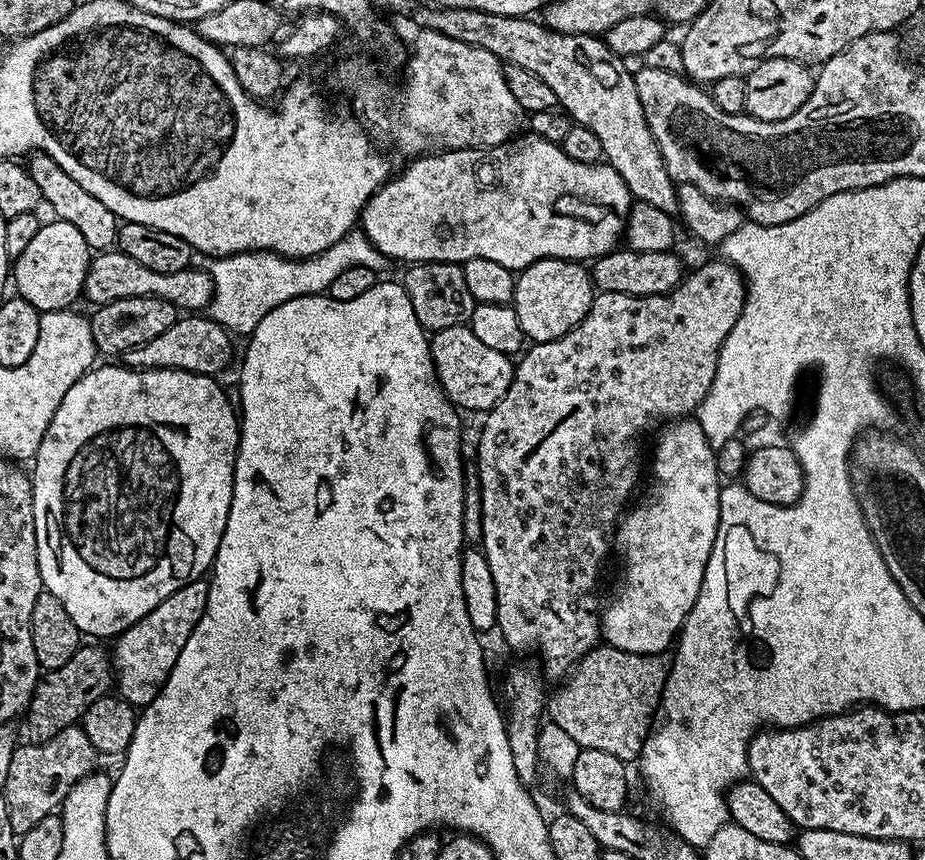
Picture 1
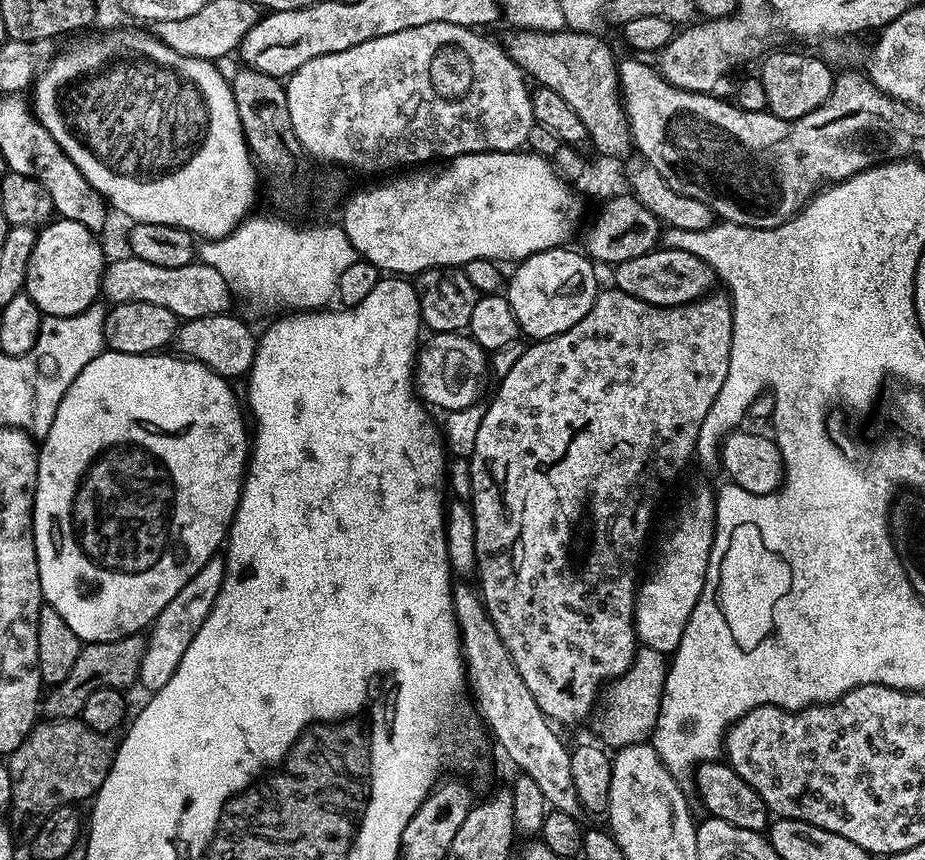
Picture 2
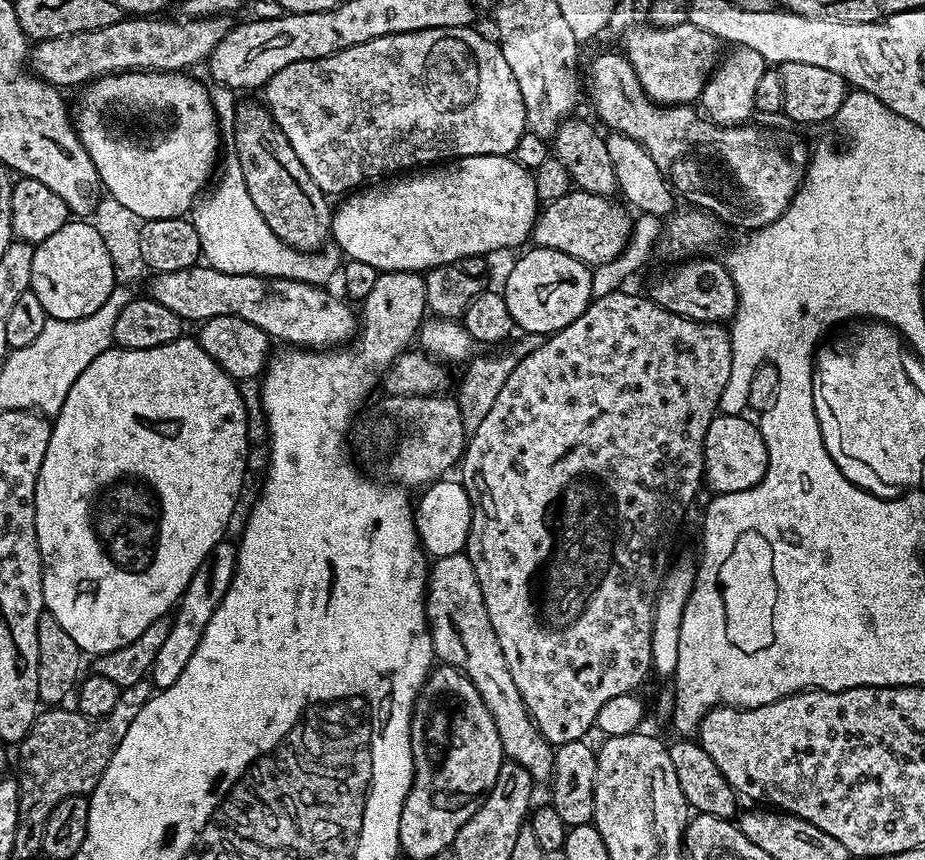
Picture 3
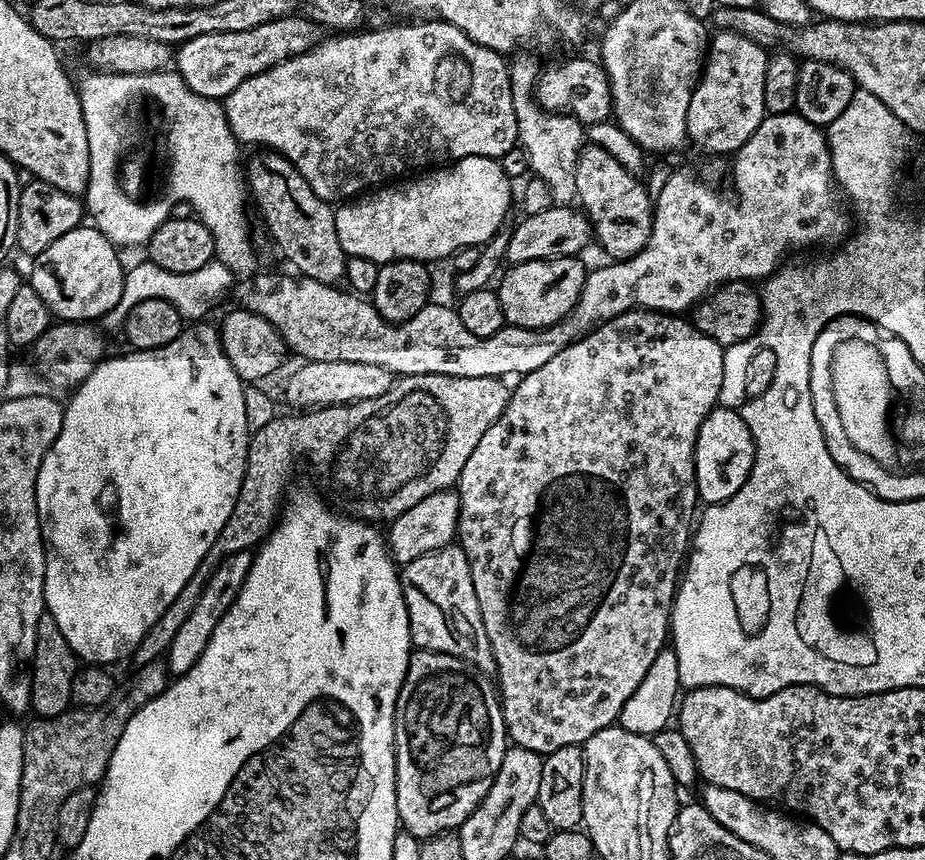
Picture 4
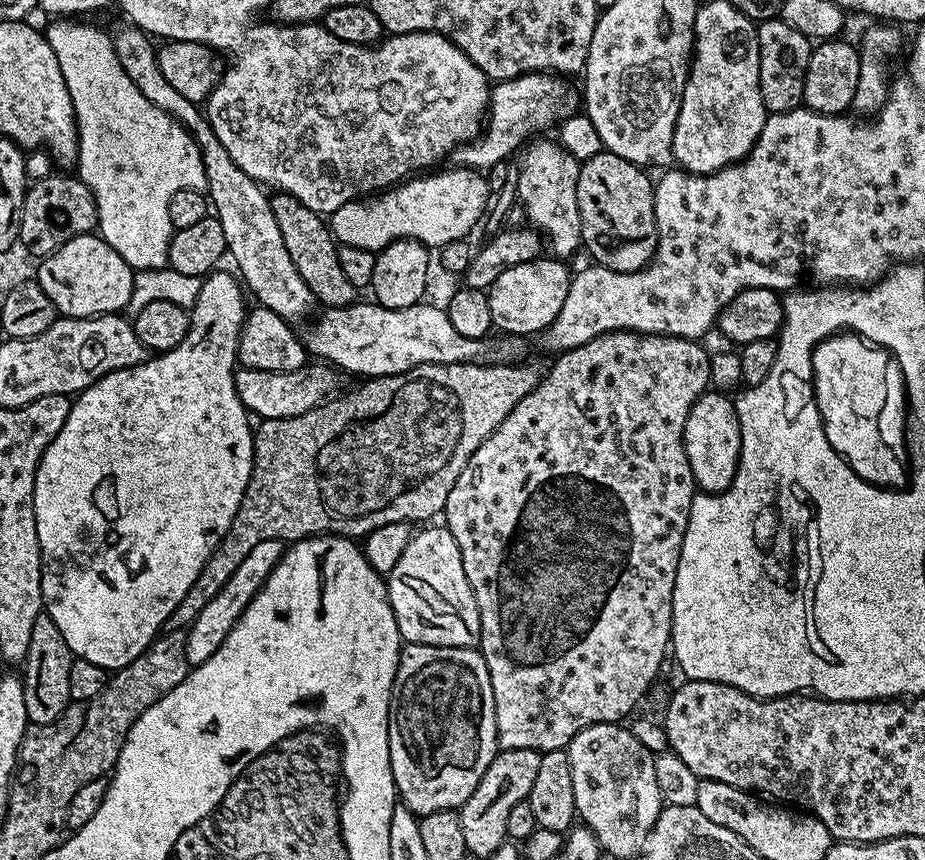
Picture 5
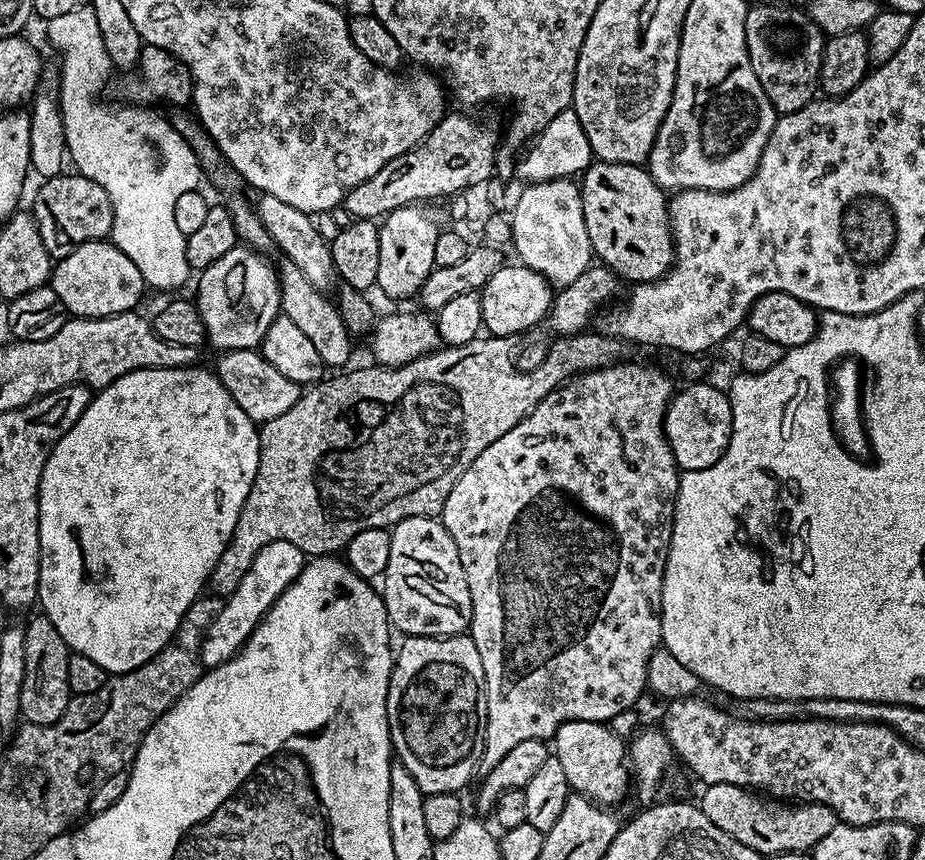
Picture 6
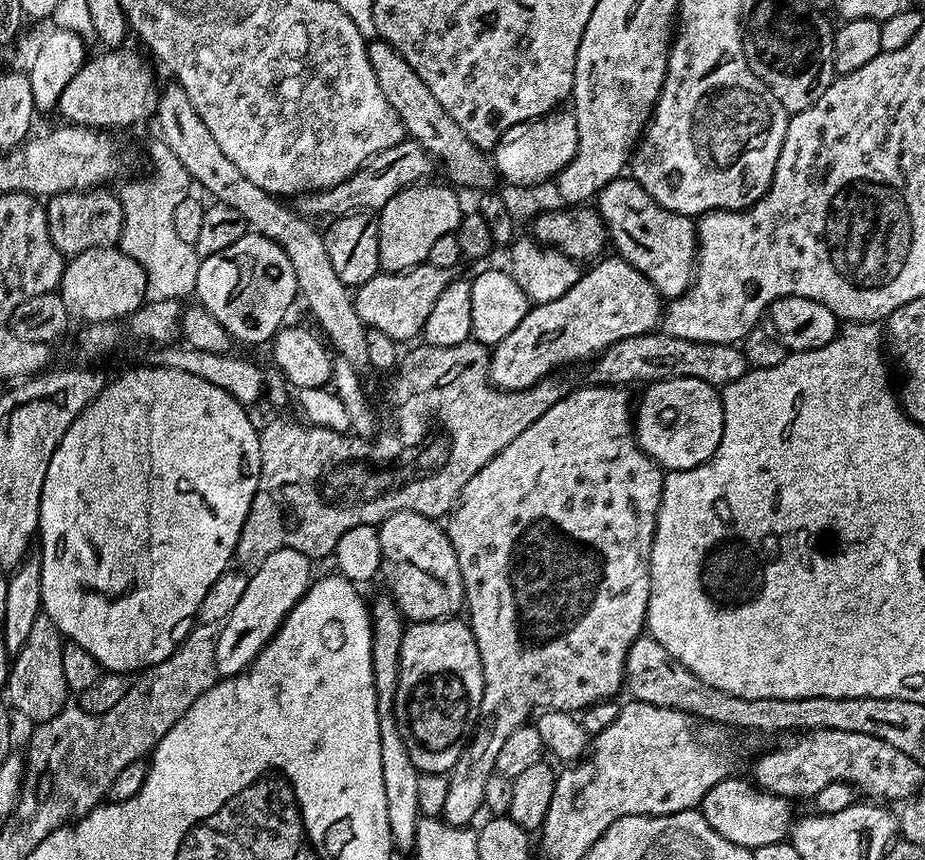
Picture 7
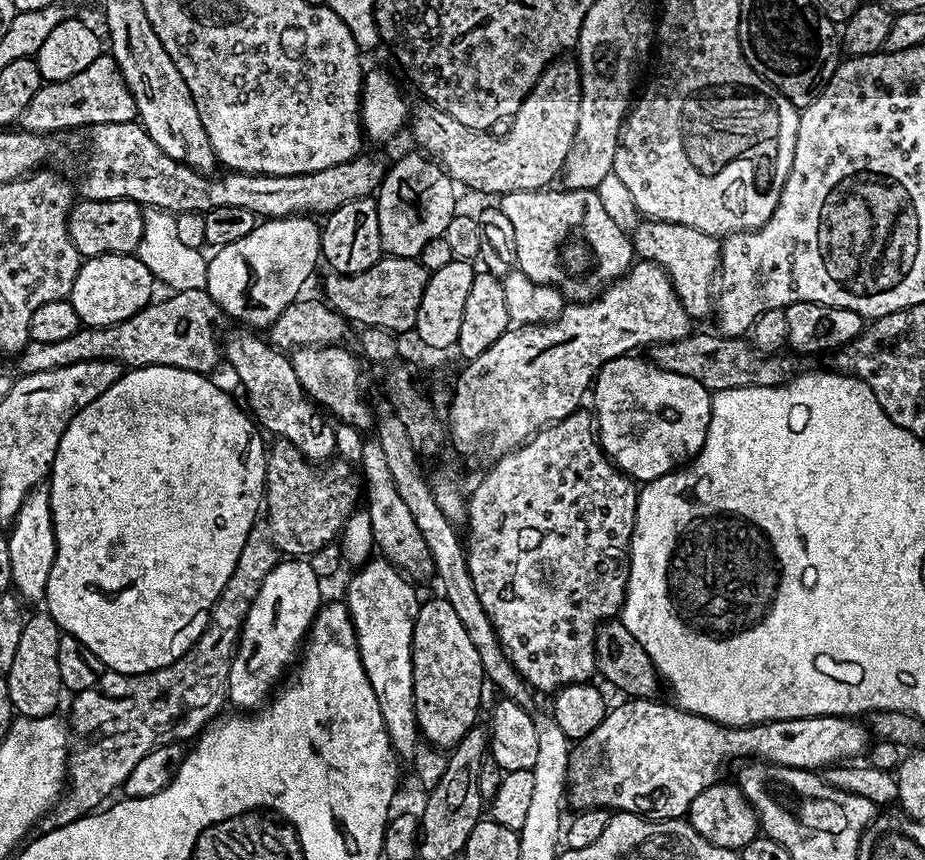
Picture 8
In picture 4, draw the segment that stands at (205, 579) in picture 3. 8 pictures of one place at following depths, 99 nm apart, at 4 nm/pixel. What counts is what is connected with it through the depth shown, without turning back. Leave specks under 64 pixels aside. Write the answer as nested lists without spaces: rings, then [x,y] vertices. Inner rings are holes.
[[[251,551],[230,554],[214,570],[214,574],[206,584],[202,598],[198,598],[198,606],[194,606],[194,614],[190,614],[190,618],[186,618],[186,622],[178,630],[174,642],[170,642],[168,647],[166,663],[168,671],[173,677],[185,676],[190,670],[190,666],[194,666],[194,662],[198,662],[198,658],[202,658],[202,650],[206,650],[206,646],[210,642],[210,634],[214,634],[214,626],[218,626],[222,614],[226,614],[226,610],[230,610],[234,598],[242,590],[242,582],[246,578],[246,574],[250,574],[252,557]]]

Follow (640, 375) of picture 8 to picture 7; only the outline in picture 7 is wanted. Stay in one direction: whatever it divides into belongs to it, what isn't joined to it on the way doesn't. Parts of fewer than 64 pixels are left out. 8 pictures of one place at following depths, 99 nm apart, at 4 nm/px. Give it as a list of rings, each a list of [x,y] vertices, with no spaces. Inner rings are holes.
[[[698,378],[654,380],[634,408],[636,443],[664,470],[690,470],[704,464],[718,450],[724,429],[724,411],[717,385]]]

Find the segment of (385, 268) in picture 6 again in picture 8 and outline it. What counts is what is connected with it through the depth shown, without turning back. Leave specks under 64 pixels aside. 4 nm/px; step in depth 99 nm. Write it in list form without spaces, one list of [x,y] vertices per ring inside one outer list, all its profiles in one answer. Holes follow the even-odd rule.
[[[415,154],[416,156],[404,156],[396,165],[389,167],[384,174],[384,181],[380,183],[378,195],[375,197],[376,209],[378,210],[378,230],[380,231],[380,246],[387,255],[390,256],[411,256],[413,258],[419,257],[422,246],[426,246],[426,242],[434,242],[434,238],[444,235],[446,226],[450,226],[450,218],[457,215],[458,208],[456,208],[456,192],[458,192],[457,185],[453,183],[448,172],[435,160],[429,158],[424,154]]]

